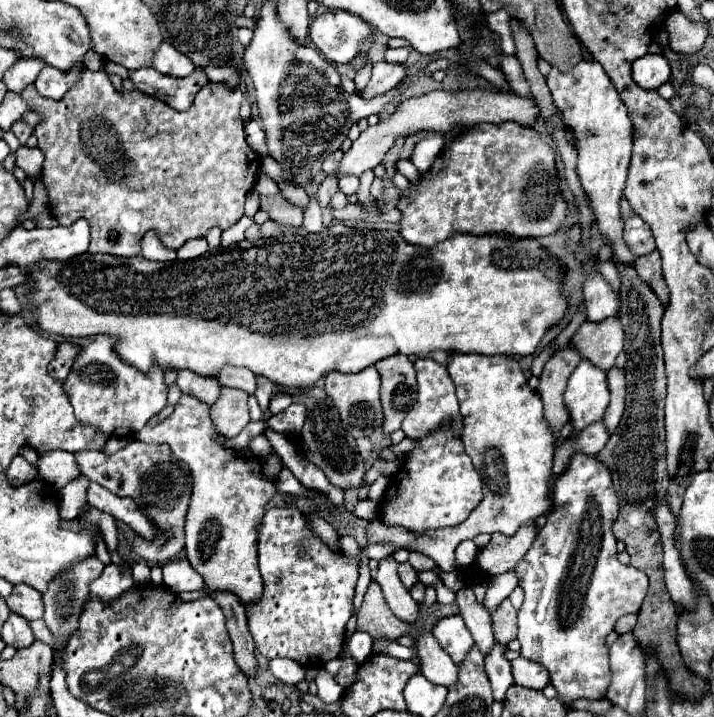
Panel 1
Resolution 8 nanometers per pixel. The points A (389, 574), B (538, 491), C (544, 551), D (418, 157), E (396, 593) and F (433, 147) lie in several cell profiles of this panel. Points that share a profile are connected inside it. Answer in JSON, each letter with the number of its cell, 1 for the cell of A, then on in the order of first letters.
{"A":1,"B":2,"C":3,"D":4,"E":1,"F":4}

